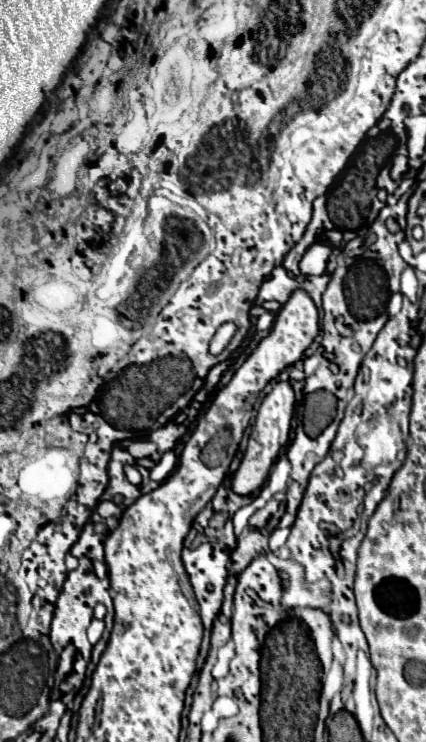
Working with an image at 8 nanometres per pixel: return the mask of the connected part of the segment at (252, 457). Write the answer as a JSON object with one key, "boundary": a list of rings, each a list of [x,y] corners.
{"boundary":[[[278,381],[274,385],[274,389],[264,397],[264,401],[260,403],[260,409],[256,413],[256,421],[252,425],[250,431],[250,439],[248,439],[248,447],[246,453],[242,457],[238,471],[232,477],[232,491],[238,495],[252,495],[254,491],[258,491],[264,481],[268,479],[270,467],[274,465],[280,449],[286,445],[288,441],[288,433],[290,433],[290,423],[292,423],[292,413],[294,413],[294,389],[288,381]]]}

